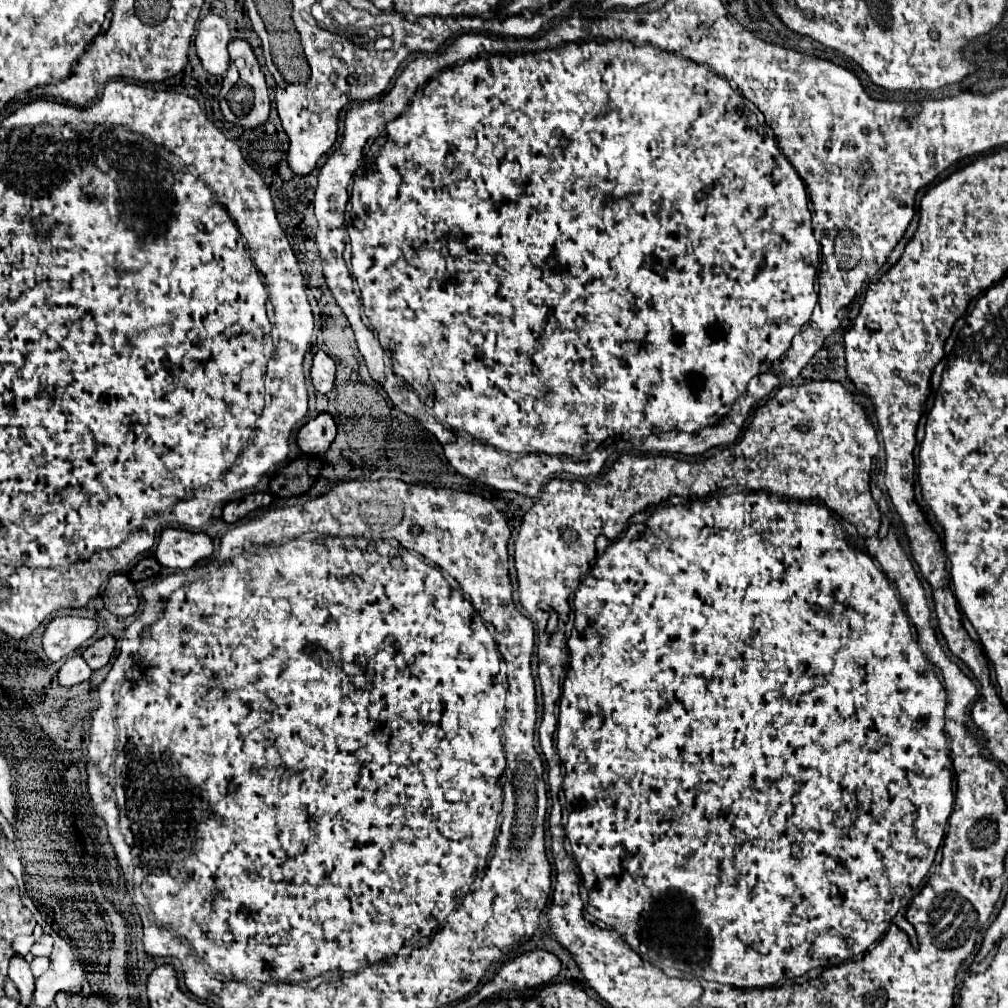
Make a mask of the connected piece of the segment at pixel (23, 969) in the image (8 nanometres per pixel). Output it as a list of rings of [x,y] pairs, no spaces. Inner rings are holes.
[[[16,955],[16,961],[10,961],[8,977],[20,991],[20,1003],[28,1005],[34,993],[34,975],[30,971],[30,963],[22,955]]]

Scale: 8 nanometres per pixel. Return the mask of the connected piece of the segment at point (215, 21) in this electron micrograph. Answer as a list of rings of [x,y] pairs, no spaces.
[[[206,15],[200,23],[198,23],[198,31],[196,31],[196,53],[204,65],[204,69],[210,75],[218,75],[222,77],[228,69],[228,51],[226,45],[232,39],[230,29],[226,19],[222,19],[220,15]]]

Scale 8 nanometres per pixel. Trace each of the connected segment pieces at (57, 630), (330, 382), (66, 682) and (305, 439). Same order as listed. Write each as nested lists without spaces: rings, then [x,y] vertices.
[[[54,617],[42,637],[44,653],[50,661],[62,661],[72,655],[84,641],[88,641],[98,629],[98,623],[88,617]]]
[[[318,351],[312,361],[312,383],[318,393],[330,393],[334,387],[334,377],[336,377],[336,365],[330,355],[324,351]]]
[[[76,655],[76,657],[68,659],[68,661],[60,667],[60,671],[58,671],[58,681],[60,681],[64,687],[72,687],[72,685],[78,685],[78,683],[90,679],[92,673],[94,673],[94,671],[88,667],[88,663],[86,663],[80,655]]]
[[[320,413],[298,431],[298,445],[304,455],[324,455],[336,437],[336,421],[330,413]]]

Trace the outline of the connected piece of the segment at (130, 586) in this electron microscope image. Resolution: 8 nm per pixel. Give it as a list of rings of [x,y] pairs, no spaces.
[[[122,573],[110,577],[102,597],[104,597],[106,609],[118,617],[134,615],[138,611],[138,605],[140,605],[140,597],[134,589],[134,583]]]

